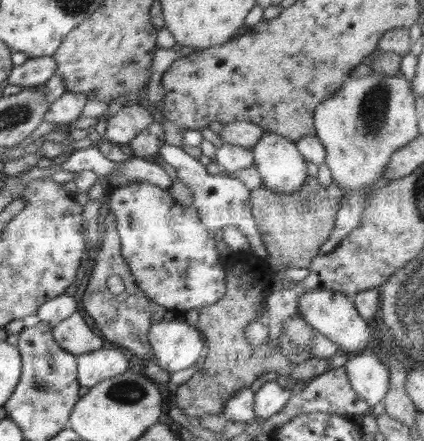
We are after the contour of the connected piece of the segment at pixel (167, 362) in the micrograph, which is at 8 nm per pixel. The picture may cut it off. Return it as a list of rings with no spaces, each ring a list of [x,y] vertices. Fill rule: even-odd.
[[[176,318],[153,323],[148,332],[148,341],[159,366],[169,374],[199,364],[205,351],[200,331]]]

